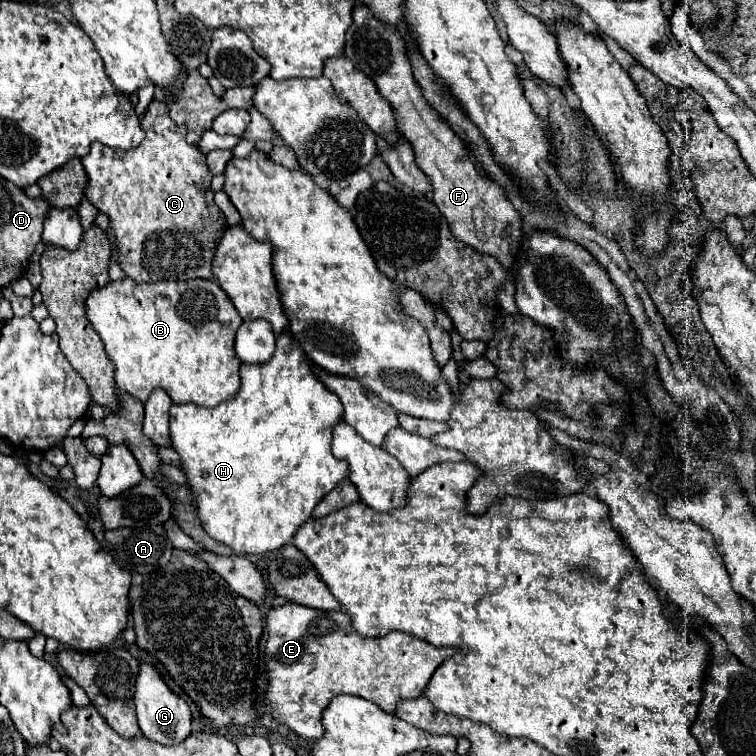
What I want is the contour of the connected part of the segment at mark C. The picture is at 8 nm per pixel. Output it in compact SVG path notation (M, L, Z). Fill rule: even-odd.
M153 99L145 111L145 139L137 149L117 151L103 143L91 143L91 153L81 159L87 173L85 197L110 220L119 267L137 283L153 283L165 279L213 279L211 261L215 247L223 237L227 225L219 207L213 203L211 173L205 155L185 141L185 127L177 125L167 111L167 103Z

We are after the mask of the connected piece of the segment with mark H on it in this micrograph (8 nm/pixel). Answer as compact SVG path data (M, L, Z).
M279 335L277 339L277 349L273 353L273 357L267 361L267 363L261 363L261 365L241 365L239 369L239 377L241 377L241 387L237 391L237 395L229 401L223 401L219 403L217 407L213 409L205 409L205 407L197 407L197 405L173 405L169 415L171 415L171 443L173 443L173 449L179 453L181 457L181 471L187 475L187 481L189 481L189 489L191 489L191 495L193 499L197 501L197 517L201 521L201 527L203 531L213 537L215 541L227 545L229 549L233 549L237 555L263 555L267 551L275 551L283 545L287 545L293 537L293 531L299 529L301 523L305 523L315 505L339 483L339 479L347 477L349 473L349 465L345 461L339 461L333 457L331 453L331 431L333 431L333 425L341 421L341 415L343 415L343 407L341 407L341 401L339 397L335 397L333 391L329 391L315 375L313 371L309 369L309 361L305 357L305 353L301 351L301 347L297 343L291 341L289 335Z

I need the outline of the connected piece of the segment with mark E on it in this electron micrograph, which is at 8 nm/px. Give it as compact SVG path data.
M285 603L281 607L273 607L267 611L265 617L269 641L269 665L267 665L267 687L265 687L265 703L271 707L271 717L281 725L287 725L293 733L305 739L319 739L323 735L321 727L321 713L329 705L335 695L359 695L363 699L373 701L385 713L395 711L395 703L399 699L415 699L423 693L425 685L429 683L435 669L451 657L457 649L455 647L433 647L423 639L417 639L407 633L391 631L385 637L361 637L347 613L343 611L319 611L303 605Z

